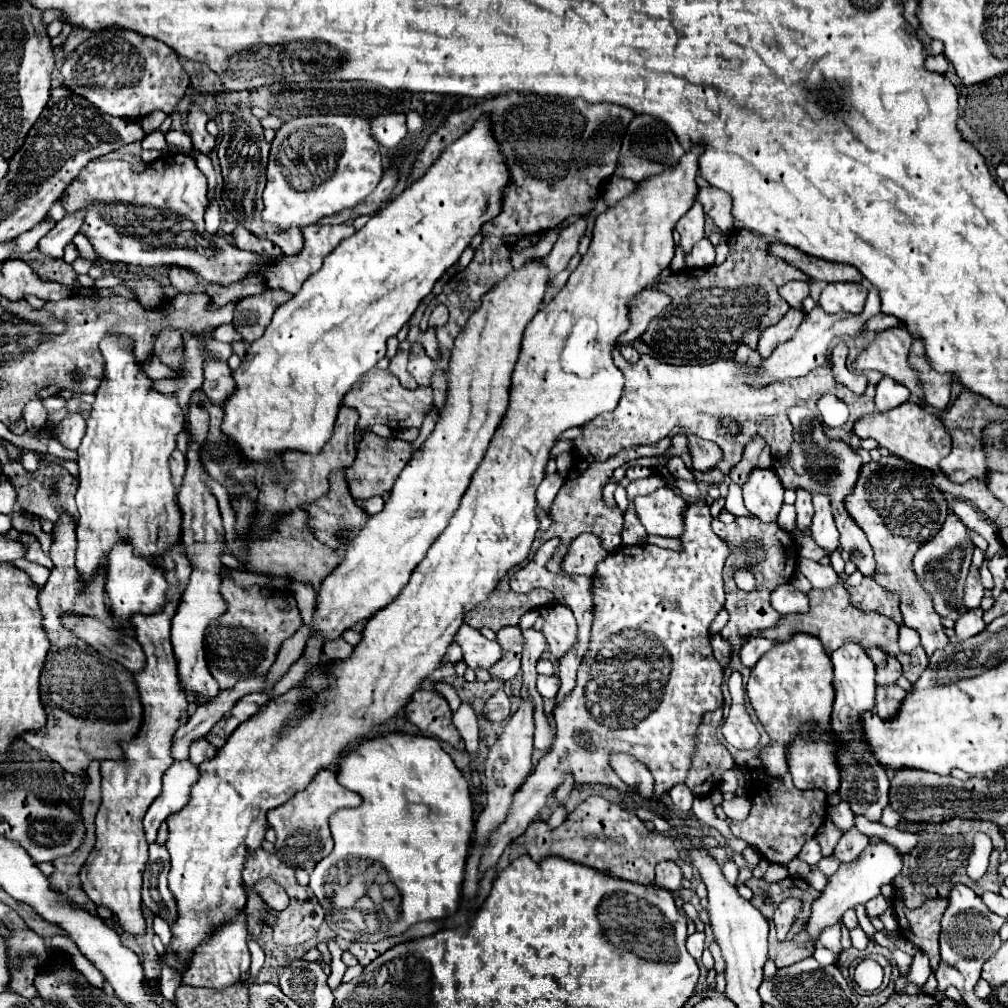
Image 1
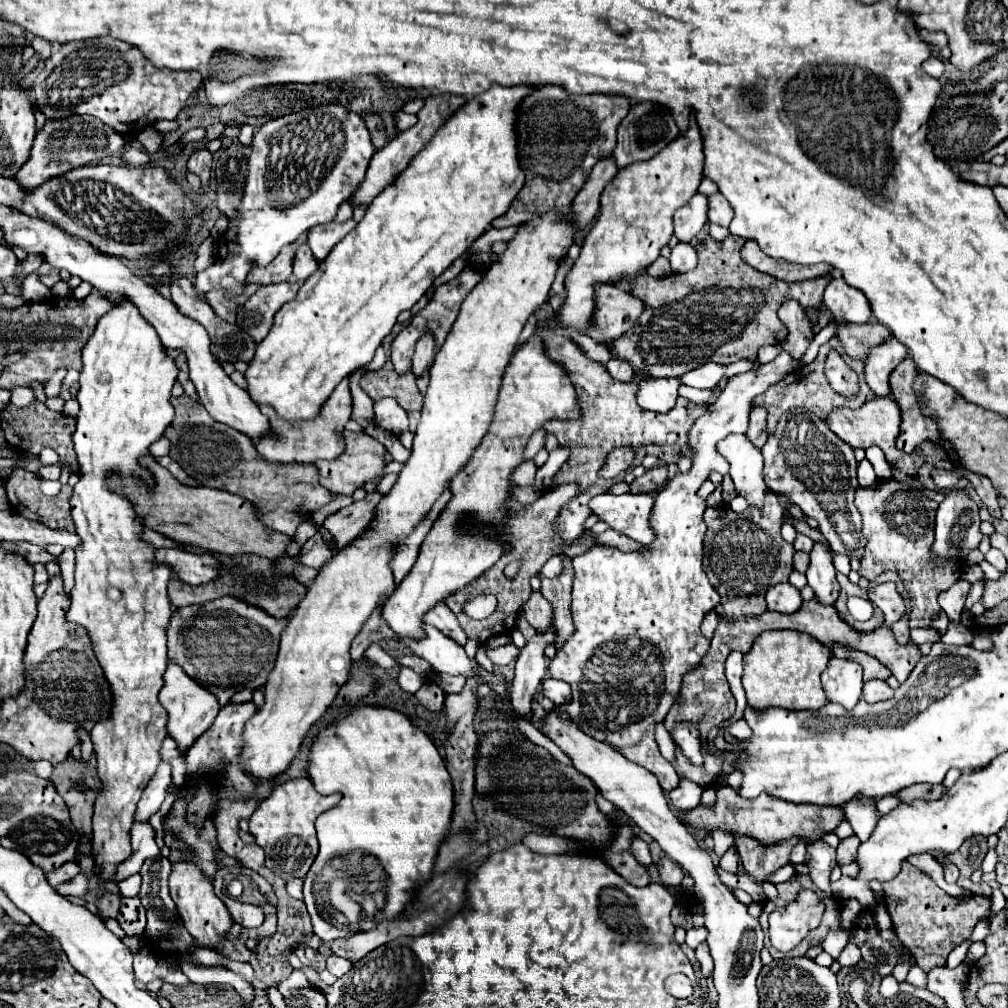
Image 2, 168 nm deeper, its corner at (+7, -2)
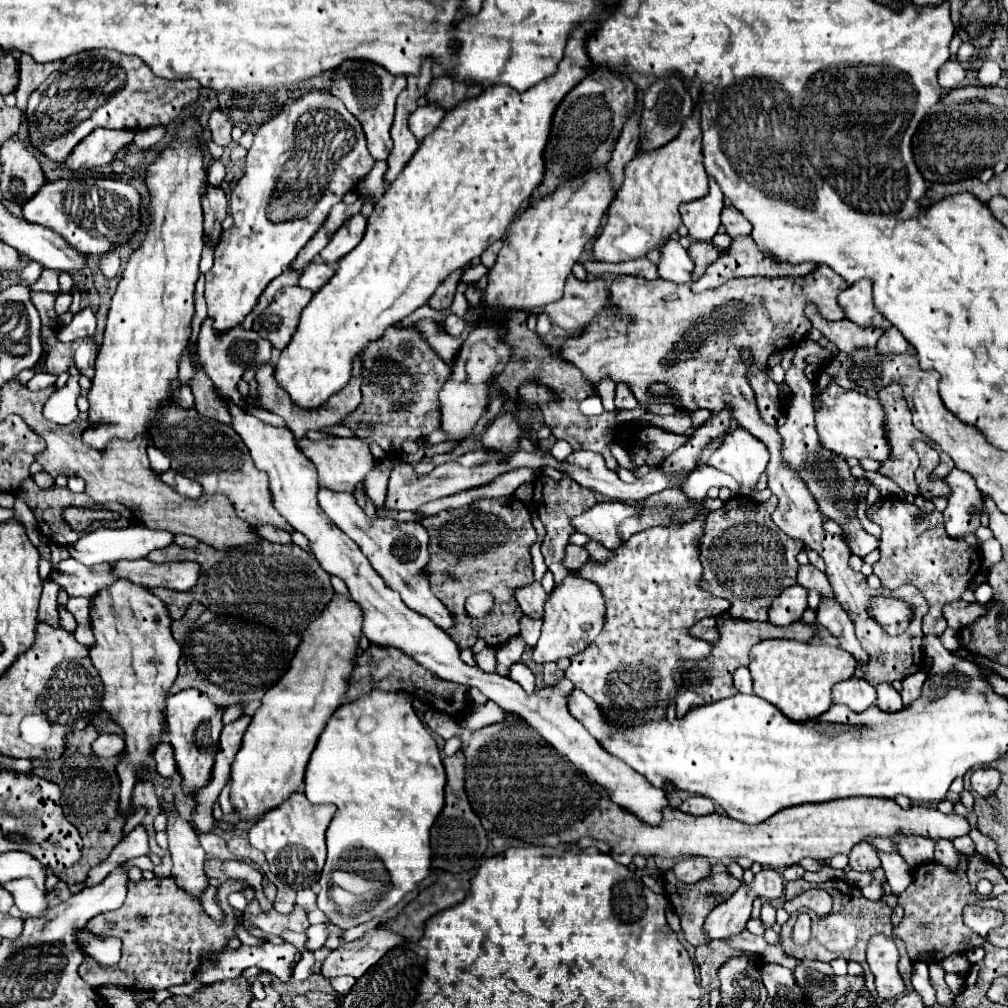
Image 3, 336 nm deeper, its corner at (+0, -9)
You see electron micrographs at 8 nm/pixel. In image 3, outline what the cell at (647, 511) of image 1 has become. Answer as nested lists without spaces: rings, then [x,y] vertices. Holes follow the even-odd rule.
[[[602,502],[570,518],[570,522],[576,528],[576,532],[586,534],[588,538],[600,542],[608,550],[616,550],[618,546],[622,546],[622,540],[616,532],[618,524],[628,516],[636,516],[636,514],[638,514],[636,506],[628,506],[624,502]]]

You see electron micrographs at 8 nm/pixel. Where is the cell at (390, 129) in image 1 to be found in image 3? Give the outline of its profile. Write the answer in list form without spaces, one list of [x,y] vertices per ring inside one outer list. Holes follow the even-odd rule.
[[[420,106],[412,116],[410,116],[410,130],[412,134],[422,140],[428,136],[444,118],[444,108],[442,106]]]

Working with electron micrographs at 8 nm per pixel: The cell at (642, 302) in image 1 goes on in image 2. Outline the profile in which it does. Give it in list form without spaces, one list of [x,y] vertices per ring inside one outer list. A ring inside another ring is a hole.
[[[597,285],[595,301],[595,329],[587,335],[599,343],[615,341],[625,335],[645,311],[645,303],[641,303],[641,299],[615,285]]]

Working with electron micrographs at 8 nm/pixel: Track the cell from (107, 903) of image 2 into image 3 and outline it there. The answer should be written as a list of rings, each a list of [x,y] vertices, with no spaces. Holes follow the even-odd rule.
[[[168,876],[168,878],[152,878],[152,880],[140,880],[140,882],[128,882],[128,896],[126,896],[126,902],[120,906],[120,910],[116,910],[116,912],[106,912],[106,914],[98,914],[96,918],[92,918],[88,924],[86,924],[86,930],[88,932],[92,932],[92,934],[96,934],[96,936],[118,936],[118,938],[122,938],[124,942],[122,942],[122,960],[116,964],[116,966],[96,966],[96,962],[92,962],[92,958],[86,958],[84,960],[84,964],[80,964],[80,976],[84,978],[84,982],[88,984],[88,986],[92,986],[92,988],[100,988],[100,986],[128,986],[128,990],[152,990],[152,992],[156,992],[156,990],[164,990],[164,988],[170,988],[170,986],[174,986],[174,984],[186,984],[186,982],[190,982],[192,978],[194,978],[194,970],[196,970],[196,966],[200,964],[200,958],[206,954],[206,952],[212,952],[212,948],[224,948],[226,946],[226,936],[232,936],[233,933],[233,924],[238,924],[238,921],[248,921],[246,918],[246,912],[248,912],[248,906],[252,906],[252,904],[258,904],[258,908],[260,908],[259,902],[254,897],[252,902],[246,906],[243,913],[244,916],[241,920],[237,919],[234,915],[234,908],[229,904],[228,899],[226,898],[226,914],[224,914],[224,921],[222,924],[220,922],[216,922],[216,920],[212,920],[206,912],[204,912],[204,908],[202,908],[202,904],[200,902],[196,902],[196,898],[188,898],[188,894],[184,894],[184,890],[180,890],[180,886],[176,886],[176,882],[172,882],[172,876]]]

